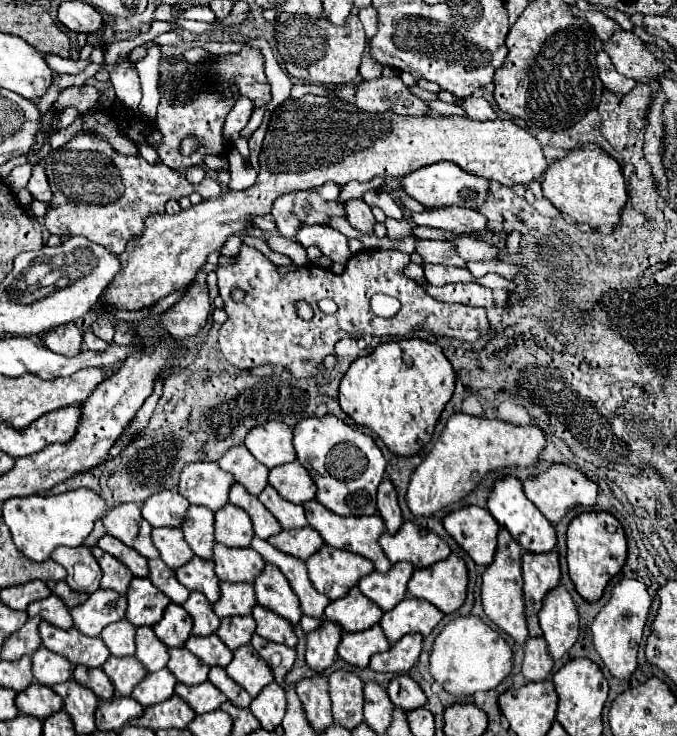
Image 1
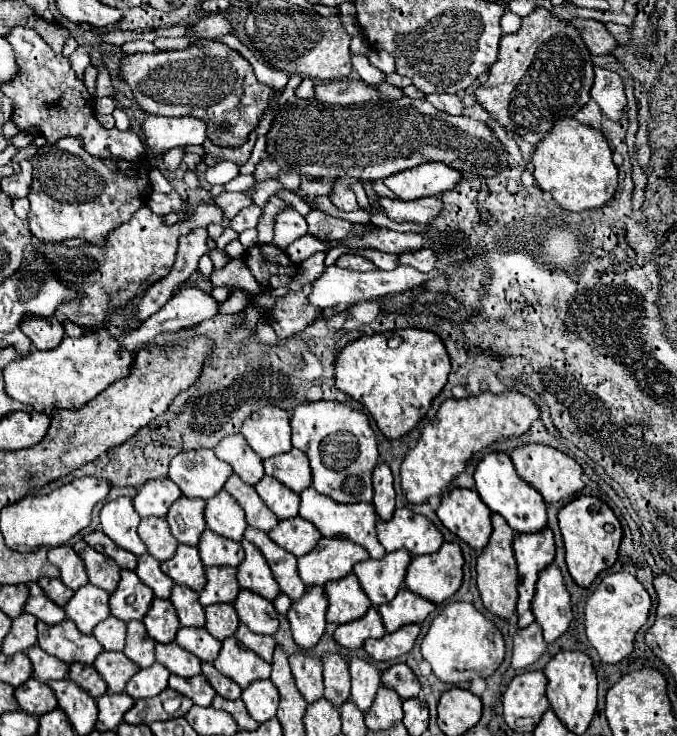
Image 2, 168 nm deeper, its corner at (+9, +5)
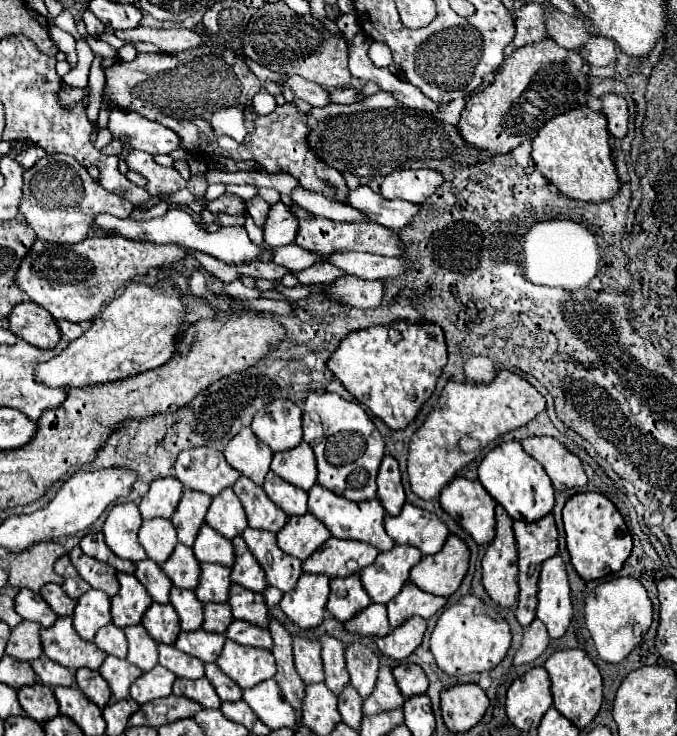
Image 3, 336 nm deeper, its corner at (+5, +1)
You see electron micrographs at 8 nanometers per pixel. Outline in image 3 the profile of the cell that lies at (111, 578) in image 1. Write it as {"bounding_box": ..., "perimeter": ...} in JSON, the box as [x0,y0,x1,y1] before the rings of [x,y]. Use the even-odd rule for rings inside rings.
{"bounding_box":[68,546,118,598],"perimeter":[[[78,546],[68,552],[68,558],[72,562],[72,566],[76,568],[76,572],[92,586],[98,588],[102,592],[106,592],[110,598],[118,594],[118,580],[116,580],[116,570],[100,560],[94,560],[90,556],[86,556]]]}

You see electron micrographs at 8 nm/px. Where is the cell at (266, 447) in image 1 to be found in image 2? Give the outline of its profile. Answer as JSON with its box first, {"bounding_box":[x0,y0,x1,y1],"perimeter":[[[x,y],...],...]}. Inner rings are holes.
{"bounding_box":[240,408,292,460],"perimeter":[[[280,408],[256,410],[256,414],[244,420],[240,434],[262,460],[284,454],[292,448],[288,412]]]}

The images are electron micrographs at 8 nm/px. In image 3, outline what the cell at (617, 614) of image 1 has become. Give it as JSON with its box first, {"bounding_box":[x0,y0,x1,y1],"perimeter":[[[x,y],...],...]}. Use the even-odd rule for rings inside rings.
{"bounding_box":[584,578,652,664],"perimeter":[[[614,578],[608,582],[600,582],[584,598],[584,620],[596,644],[598,656],[604,662],[618,664],[634,650],[634,646],[642,640],[642,636],[650,628],[652,602],[646,594],[646,588],[636,578]]]}

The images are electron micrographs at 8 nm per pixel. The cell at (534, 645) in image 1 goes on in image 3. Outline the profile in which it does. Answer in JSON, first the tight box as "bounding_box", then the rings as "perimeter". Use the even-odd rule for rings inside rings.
{"bounding_box":[514,618,550,664],"perimeter":[[[534,618],[534,622],[524,628],[522,646],[514,656],[514,664],[534,662],[548,648],[548,642],[550,642],[550,638],[548,638],[546,626],[538,618]]]}

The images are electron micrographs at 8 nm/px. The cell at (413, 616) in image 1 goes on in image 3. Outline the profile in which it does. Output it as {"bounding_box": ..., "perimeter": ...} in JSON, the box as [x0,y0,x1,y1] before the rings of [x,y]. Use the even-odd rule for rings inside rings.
{"bounding_box":[388,582,446,628],"perimeter":[[[406,582],[402,592],[396,598],[392,598],[392,602],[388,602],[390,626],[396,628],[406,618],[412,618],[412,616],[422,616],[428,620],[444,604],[446,604],[446,600],[442,596],[432,596],[432,594],[420,590],[418,586],[414,586],[412,582]]]}

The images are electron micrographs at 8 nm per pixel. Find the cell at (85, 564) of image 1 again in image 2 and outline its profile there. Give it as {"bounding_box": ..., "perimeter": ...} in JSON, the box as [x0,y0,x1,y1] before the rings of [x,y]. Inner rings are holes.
{"bounding_box":[48,546,88,590],"perimeter":[[[56,546],[56,548],[50,548],[48,560],[60,568],[60,572],[62,572],[60,580],[68,588],[78,590],[78,588],[82,588],[82,586],[88,584],[86,566],[78,558],[78,554],[72,550],[72,546]]]}

